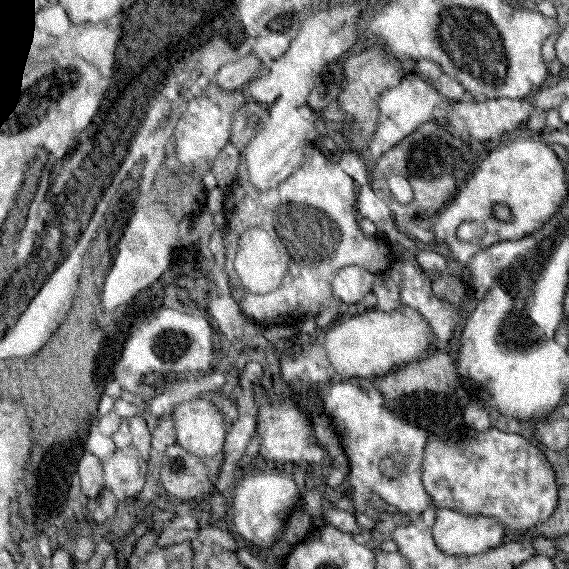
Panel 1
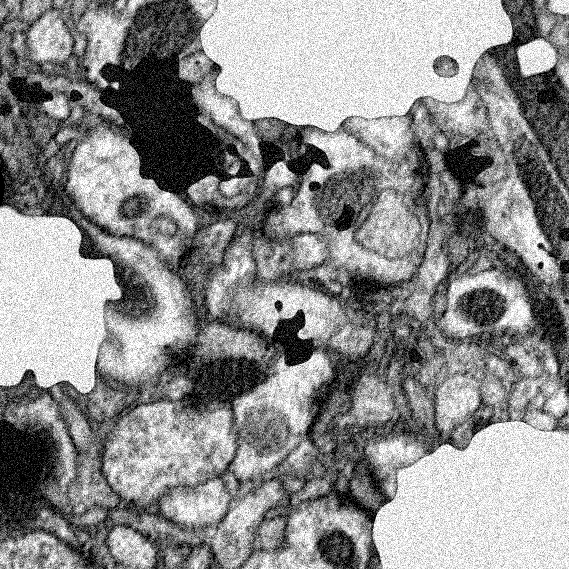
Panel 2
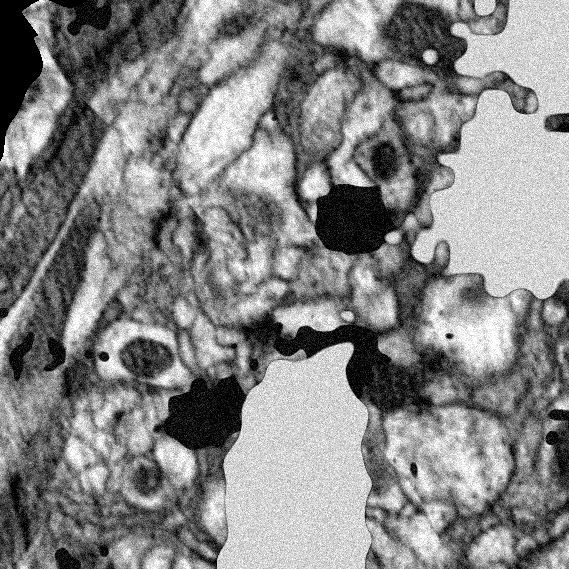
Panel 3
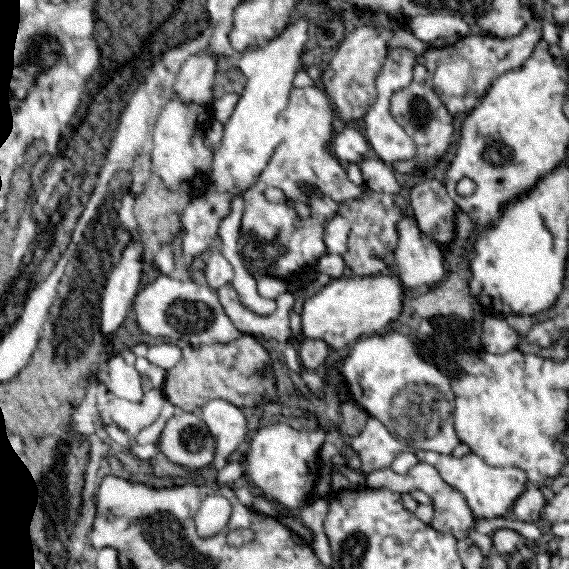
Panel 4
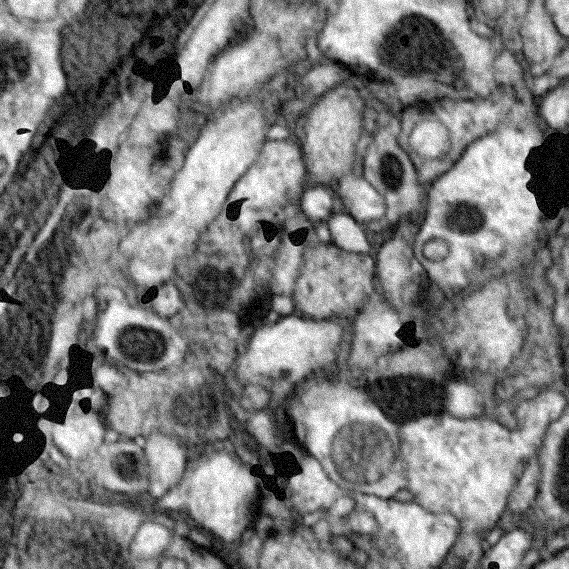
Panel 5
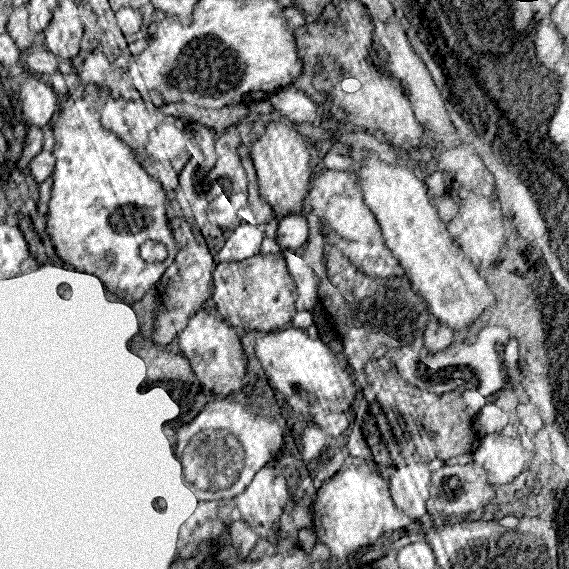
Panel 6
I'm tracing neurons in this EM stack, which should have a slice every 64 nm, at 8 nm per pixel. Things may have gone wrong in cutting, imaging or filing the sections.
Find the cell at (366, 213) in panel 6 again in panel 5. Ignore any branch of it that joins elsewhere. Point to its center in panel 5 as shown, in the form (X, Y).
(266, 197)

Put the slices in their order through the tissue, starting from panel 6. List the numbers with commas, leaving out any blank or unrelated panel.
6, 5, 4, 3, 2, 1

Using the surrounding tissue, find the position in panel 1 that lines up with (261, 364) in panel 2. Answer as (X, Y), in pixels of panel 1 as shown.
(396, 397)

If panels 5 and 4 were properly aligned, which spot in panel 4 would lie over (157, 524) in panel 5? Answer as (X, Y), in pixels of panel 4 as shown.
(220, 494)

